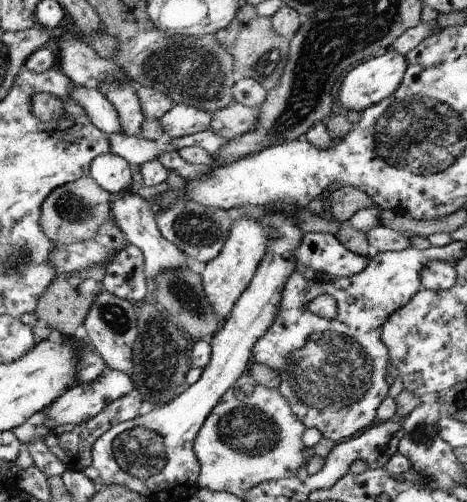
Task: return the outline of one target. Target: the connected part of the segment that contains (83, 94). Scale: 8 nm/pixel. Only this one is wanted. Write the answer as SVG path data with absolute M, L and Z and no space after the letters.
M75 84L70 91L70 97L86 111L92 123L108 137L122 132L117 110L98 89Z

